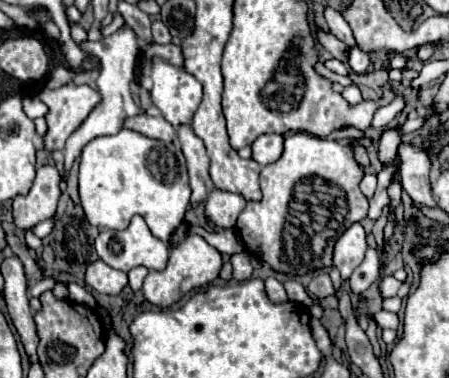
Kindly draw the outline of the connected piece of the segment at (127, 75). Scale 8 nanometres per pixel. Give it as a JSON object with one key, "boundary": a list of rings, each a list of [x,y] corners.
{"boundary":[[[125,24],[123,28],[119,28],[115,34],[111,34],[109,38],[105,40],[97,40],[97,42],[81,42],[79,48],[87,54],[87,56],[95,56],[99,58],[100,62],[100,75],[95,84],[97,84],[97,90],[101,94],[101,102],[93,108],[93,112],[87,116],[87,120],[81,124],[81,128],[67,140],[67,146],[65,146],[65,168],[69,170],[73,160],[81,154],[81,148],[97,138],[97,136],[107,136],[107,134],[117,134],[123,126],[123,122],[129,118],[129,116],[135,116],[141,112],[141,108],[133,102],[131,98],[131,92],[129,92],[129,84],[133,82],[135,78],[135,62],[137,62],[137,54],[139,54],[139,48],[137,48],[137,36],[135,32]]]}

